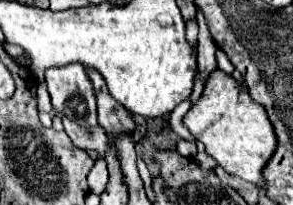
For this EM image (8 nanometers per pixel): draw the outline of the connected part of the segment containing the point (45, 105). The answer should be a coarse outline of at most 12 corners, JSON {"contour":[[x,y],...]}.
{"contour":[[45,83],[37,87],[39,111],[51,113],[51,99]]}

